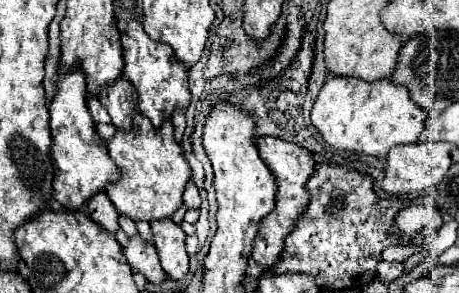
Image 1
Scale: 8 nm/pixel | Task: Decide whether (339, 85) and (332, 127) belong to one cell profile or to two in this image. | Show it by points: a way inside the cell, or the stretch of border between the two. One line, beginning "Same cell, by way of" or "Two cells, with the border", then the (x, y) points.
Same cell, by way of (340, 106)

